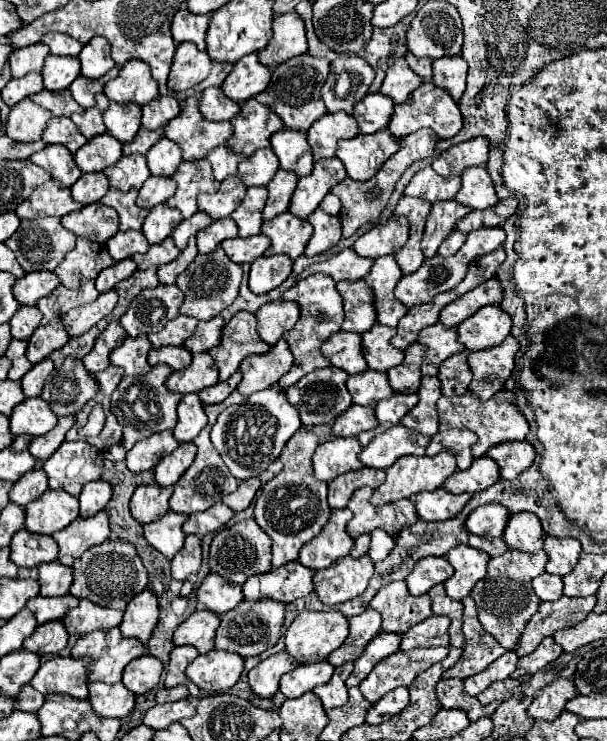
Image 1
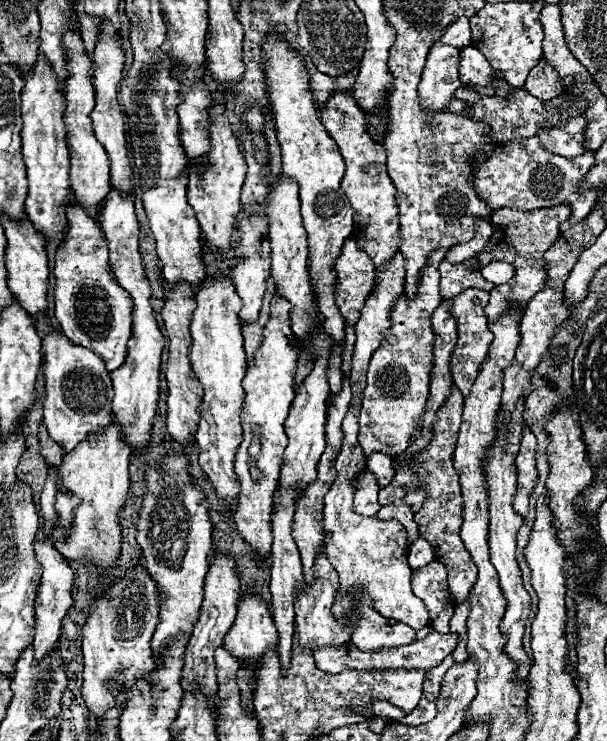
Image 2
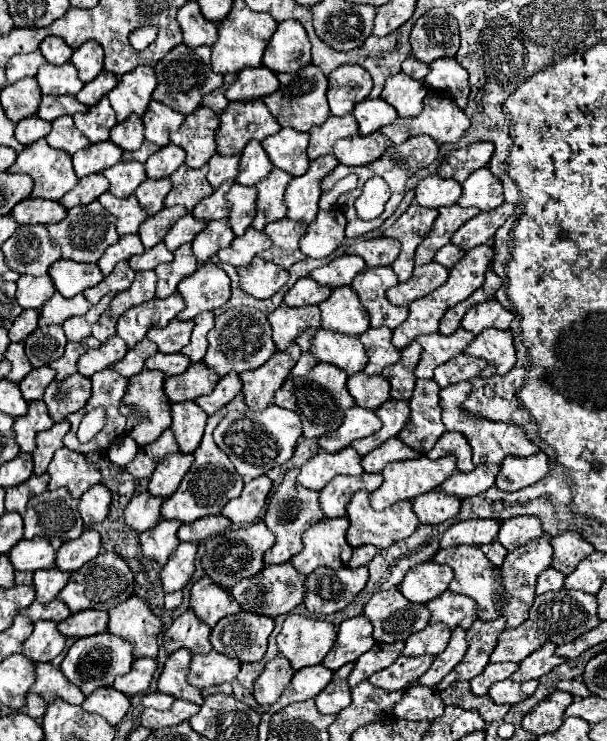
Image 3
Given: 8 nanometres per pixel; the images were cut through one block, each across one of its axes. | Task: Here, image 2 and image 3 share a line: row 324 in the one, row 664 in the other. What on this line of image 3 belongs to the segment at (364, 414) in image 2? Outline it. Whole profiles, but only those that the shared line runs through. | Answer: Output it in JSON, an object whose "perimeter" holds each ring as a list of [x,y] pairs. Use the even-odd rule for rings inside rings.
{"perimeter":[[[400,656],[394,664],[390,664],[388,668],[372,674],[368,678],[370,684],[384,688],[388,692],[392,690],[404,690],[410,682],[418,680],[434,662],[434,656],[418,656],[418,658],[408,658],[408,656]]]}

